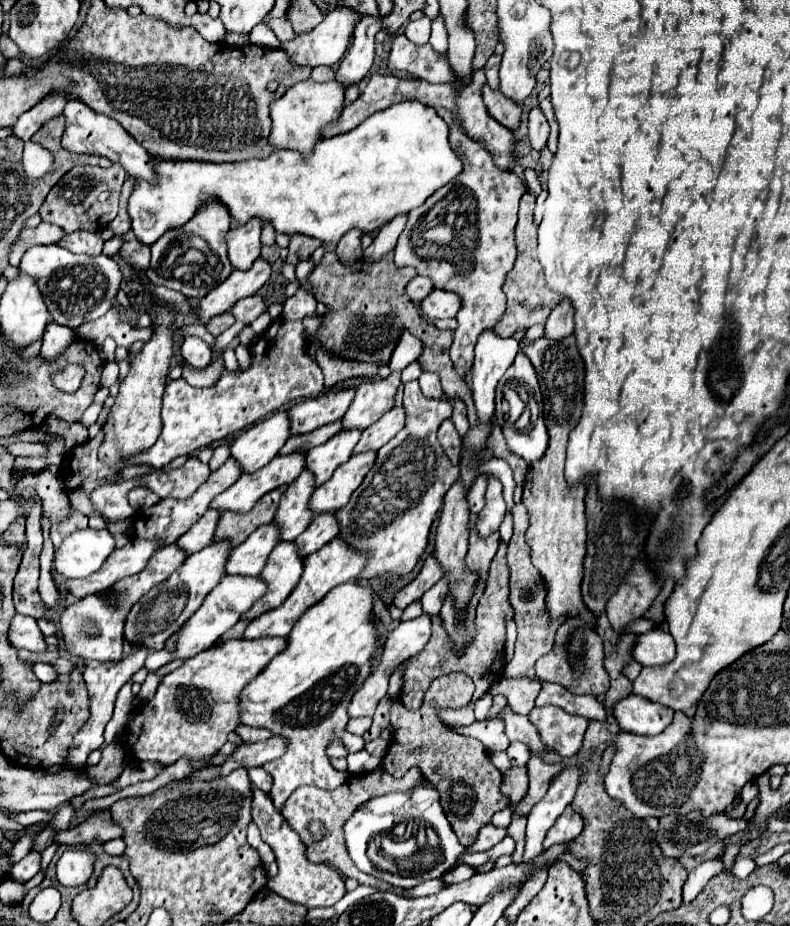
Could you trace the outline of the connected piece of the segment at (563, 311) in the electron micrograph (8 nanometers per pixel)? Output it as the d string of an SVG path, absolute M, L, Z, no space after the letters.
M563 299L547 317L545 337L551 341L565 339L573 333L573 307L567 299Z

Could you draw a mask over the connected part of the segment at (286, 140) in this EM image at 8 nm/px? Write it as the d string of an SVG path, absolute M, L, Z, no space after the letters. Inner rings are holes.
M313 79L301 81L285 91L281 99L271 103L271 135L269 145L275 149L293 149L301 155L311 155L315 143L321 139L321 129L335 119L339 119L343 111L343 87L337 81L315 83Z

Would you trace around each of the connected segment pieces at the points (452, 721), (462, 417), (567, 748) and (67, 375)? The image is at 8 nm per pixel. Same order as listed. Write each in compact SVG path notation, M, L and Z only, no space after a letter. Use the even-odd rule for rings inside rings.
M473 701L465 707L465 709L458 710L440 710L439 718L447 725L453 725L453 727L465 727L465 725L471 725L475 721L473 717Z
M459 397L453 399L453 415L451 415L451 419L453 419L453 423L455 423L455 427L457 427L457 431L459 431L461 439L463 439L463 435L467 433L467 427L469 427L469 419L467 419L467 407Z
M535 707L529 719L537 727L543 743L559 751L561 757L571 757L579 751L589 723L585 717L565 713L559 707Z
M67 365L63 371L59 371L55 377L53 377L53 383L55 387L59 387L61 391L77 391L81 379L83 379L83 367L79 365Z

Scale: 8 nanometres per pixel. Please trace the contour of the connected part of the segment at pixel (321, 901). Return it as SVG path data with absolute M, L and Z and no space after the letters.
M253 787L251 815L253 815L255 825L261 831L263 841L273 847L273 853L277 857L279 873L273 879L269 879L271 891L275 891L277 895L281 895L293 903L301 903L307 909L329 907L329 905L337 903L347 893L345 881L337 869L331 869L329 865L323 865L323 863L311 863L307 859L307 855L305 855L307 847L303 847L303 841L299 839L299 835L295 831L291 831L291 825L283 819L283 815L279 811L275 811L273 799L269 799L269 795L257 787Z

